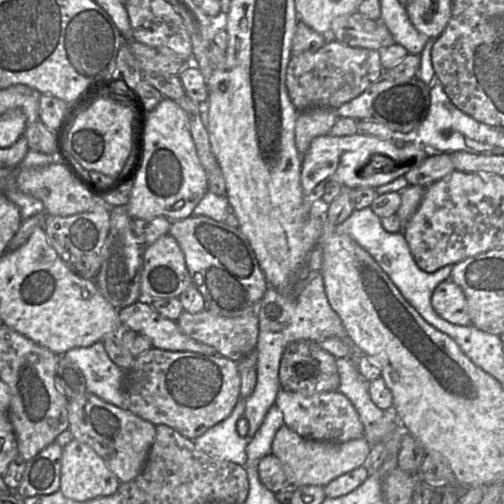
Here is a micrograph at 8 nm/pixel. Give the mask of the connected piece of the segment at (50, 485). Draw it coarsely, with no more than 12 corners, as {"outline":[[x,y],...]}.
{"outline":[[53,442],[27,461],[17,494],[58,491],[63,447]]}

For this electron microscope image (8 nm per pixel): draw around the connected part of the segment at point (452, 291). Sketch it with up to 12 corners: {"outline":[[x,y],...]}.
{"outline":[[446,280],[431,305],[444,320],[470,325],[461,287]]}

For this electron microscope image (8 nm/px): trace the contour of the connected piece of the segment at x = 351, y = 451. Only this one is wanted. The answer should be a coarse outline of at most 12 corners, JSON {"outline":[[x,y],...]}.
{"outline":[[284,424],[271,455],[294,487],[326,486],[364,465],[365,437],[343,443],[300,436]]}

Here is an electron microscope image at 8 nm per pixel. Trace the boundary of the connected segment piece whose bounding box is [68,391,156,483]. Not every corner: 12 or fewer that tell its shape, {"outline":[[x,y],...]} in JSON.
{"outline":[[87,391],[68,429],[120,483],[139,477],[154,424]]}

